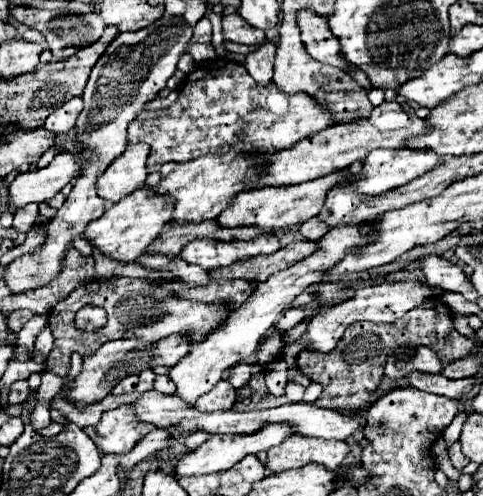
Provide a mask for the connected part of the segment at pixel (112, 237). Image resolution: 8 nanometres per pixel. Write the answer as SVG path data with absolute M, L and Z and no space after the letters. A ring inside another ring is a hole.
M140 187L114 203L100 219L94 219L86 227L86 239L92 241L102 253L106 253L114 261L130 263L146 253L148 245L160 237L162 227L170 221L174 213L174 197L154 193L150 187Z

